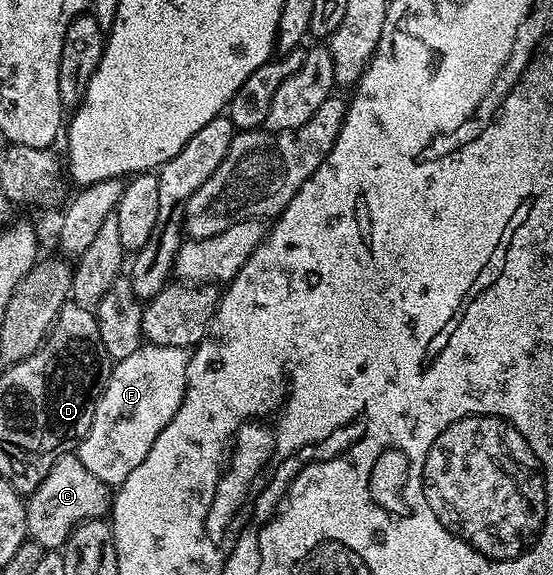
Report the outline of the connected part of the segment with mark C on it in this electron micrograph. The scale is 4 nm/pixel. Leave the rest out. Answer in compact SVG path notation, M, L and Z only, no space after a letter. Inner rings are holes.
M76 452L63 454L51 467L51 471L34 493L28 494L25 510L27 511L27 527L32 540L38 541L46 551L64 550L73 528L85 521L96 521L104 518L111 509L110 486L96 478L80 461Z

